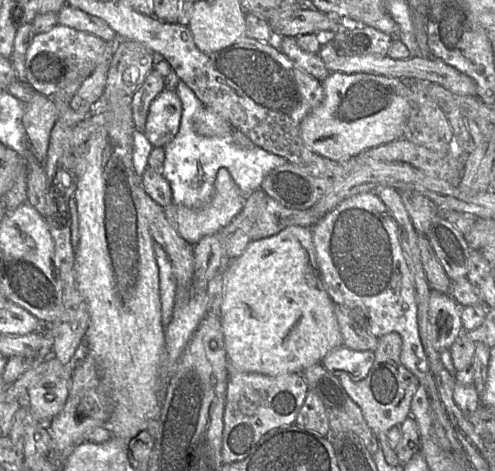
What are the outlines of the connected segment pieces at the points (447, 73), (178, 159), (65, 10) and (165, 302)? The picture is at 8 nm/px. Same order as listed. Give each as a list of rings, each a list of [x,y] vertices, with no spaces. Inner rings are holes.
[[[324,37],[323,43],[318,53],[323,59],[327,69],[330,72],[356,73],[366,72],[373,74],[381,74],[392,76],[395,78],[410,77],[419,78],[438,84],[445,89],[451,91],[455,95],[476,95],[477,86],[475,81],[460,72],[456,68],[446,64],[445,62],[432,57],[408,57],[407,59],[392,59],[387,56],[345,56],[338,53],[328,37]]]
[[[179,81],[176,92],[182,103],[182,117],[178,132],[165,148],[165,159],[161,169],[172,190],[173,203],[190,208],[206,205],[215,191],[215,180],[221,168],[231,174],[241,193],[247,197],[261,189],[264,178],[275,168],[287,163],[287,160],[277,154],[266,151],[256,145],[243,148],[237,145],[231,135],[202,136],[195,132],[193,116],[203,103],[192,89],[183,81]]]
[[[66,4],[57,13],[58,24],[98,36],[106,42],[120,39],[107,22]]]
[[[156,242],[154,254],[159,269],[161,317],[163,325],[166,327],[173,316],[177,283],[166,250]]]

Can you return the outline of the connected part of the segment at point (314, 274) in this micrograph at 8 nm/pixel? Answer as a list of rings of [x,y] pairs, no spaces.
[[[293,225],[273,236],[251,241],[244,252],[234,260],[230,260],[231,262],[225,268],[223,273],[223,301],[221,305],[223,339],[228,361],[238,370],[269,376],[286,373],[302,373],[309,366],[322,362],[328,353],[343,345],[342,334],[334,310],[335,303],[326,289],[317,262],[312,228]]]

